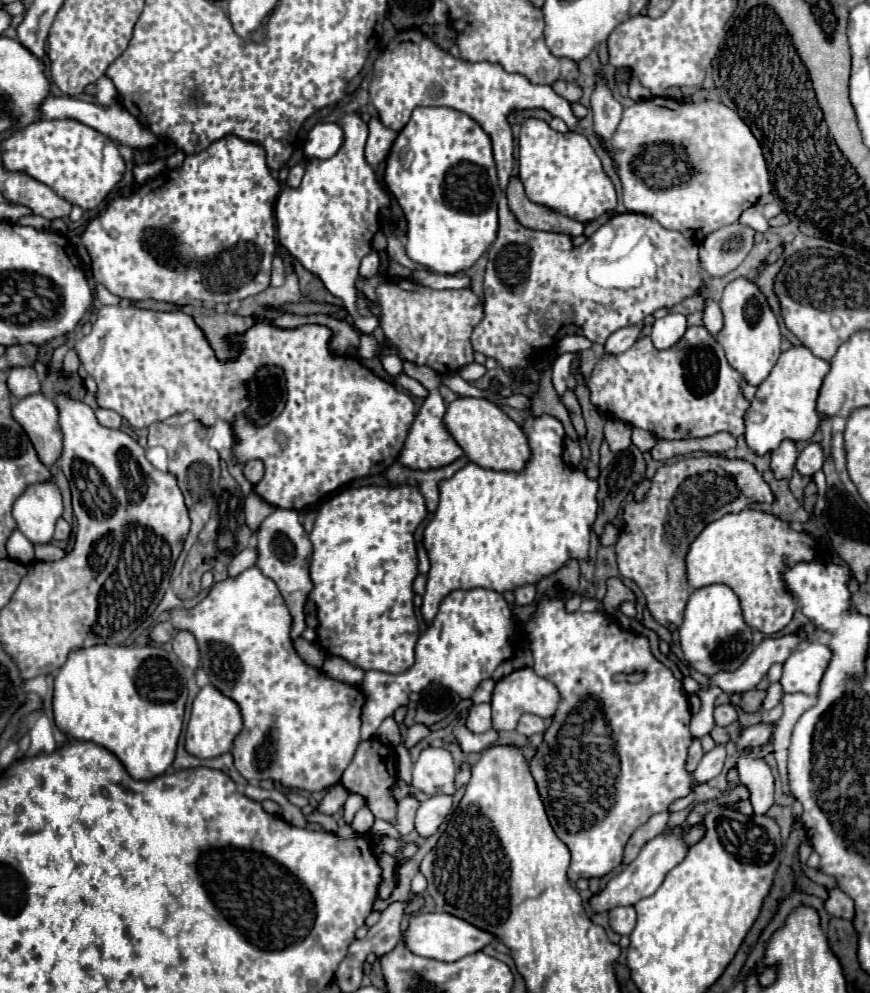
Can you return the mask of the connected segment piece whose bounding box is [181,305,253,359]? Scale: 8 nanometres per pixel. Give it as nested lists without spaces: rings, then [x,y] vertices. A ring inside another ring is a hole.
[[[183,305],[181,311],[191,315],[197,321],[197,325],[205,331],[209,343],[213,345],[217,357],[221,359],[235,355],[235,349],[227,343],[225,337],[231,333],[243,333],[245,329],[253,325],[251,317],[223,313],[223,311],[203,307],[203,305]]]

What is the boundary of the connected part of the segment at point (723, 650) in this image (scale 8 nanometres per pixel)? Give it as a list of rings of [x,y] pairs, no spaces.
[[[723,583],[705,585],[693,589],[683,623],[679,627],[679,645],[685,659],[693,669],[703,675],[715,675],[719,671],[735,671],[753,651],[753,629],[743,619],[743,611],[737,595]]]

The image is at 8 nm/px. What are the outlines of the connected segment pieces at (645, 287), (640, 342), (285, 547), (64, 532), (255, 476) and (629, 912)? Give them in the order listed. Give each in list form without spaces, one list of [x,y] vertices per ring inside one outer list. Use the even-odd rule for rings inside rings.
[[[501,197],[499,201],[499,231],[497,231],[497,239],[493,241],[493,245],[489,247],[487,251],[487,269],[485,269],[485,283],[483,283],[483,289],[485,289],[485,315],[481,319],[481,323],[475,327],[473,335],[471,335],[471,345],[475,351],[483,353],[485,357],[493,357],[499,367],[511,377],[511,379],[517,379],[521,375],[521,371],[529,369],[529,367],[535,367],[535,371],[547,371],[551,367],[551,359],[545,359],[545,361],[535,361],[533,357],[541,351],[551,351],[565,335],[583,335],[587,339],[591,339],[593,343],[599,343],[603,345],[607,341],[607,337],[611,333],[615,333],[617,329],[621,327],[627,327],[627,325],[637,325],[641,323],[647,315],[651,315],[653,311],[657,309],[671,309],[675,307],[677,303],[681,303],[683,299],[691,297],[699,283],[701,283],[701,275],[699,275],[699,265],[697,265],[697,245],[693,241],[689,241],[687,237],[683,237],[681,233],[677,231],[669,231],[669,229],[663,229],[661,225],[657,225],[657,221],[653,221],[651,217],[647,215],[639,215],[639,213],[623,213],[623,215],[613,215],[601,229],[597,229],[583,245],[573,245],[571,237],[567,233],[551,233],[551,231],[535,231],[535,229],[529,229],[529,227],[523,227],[517,217],[509,211],[507,207],[507,199]]]
[[[689,327],[683,339],[667,351],[657,351],[649,337],[639,337],[623,355],[603,355],[587,389],[591,403],[605,417],[651,431],[659,439],[709,437],[719,431],[739,437],[745,433],[745,411],[751,405],[743,395],[741,381],[743,377],[727,363],[711,333],[705,327]]]
[[[275,509],[259,527],[257,531],[257,551],[259,551],[259,561],[257,567],[261,569],[263,575],[275,581],[279,587],[289,613],[293,617],[293,627],[291,627],[291,639],[297,639],[305,631],[305,613],[303,607],[307,603],[307,597],[313,589],[313,581],[309,577],[309,565],[311,565],[311,553],[313,545],[309,541],[309,535],[305,537],[305,529],[299,523],[299,515],[295,509]]]
[[[59,519],[59,521],[57,521],[57,527],[55,527],[53,539],[55,539],[55,541],[67,541],[69,535],[71,535],[71,525],[69,525],[65,519]]]
[[[249,461],[245,467],[243,467],[243,475],[249,483],[257,483],[261,477],[263,477],[265,469],[263,469],[263,463],[261,461]]]
[[[617,907],[609,911],[609,925],[619,935],[629,935],[635,929],[635,909],[633,907]]]

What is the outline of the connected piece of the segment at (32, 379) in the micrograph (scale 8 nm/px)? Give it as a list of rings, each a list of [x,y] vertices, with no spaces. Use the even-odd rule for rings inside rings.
[[[15,367],[9,371],[9,379],[7,379],[9,391],[13,397],[23,399],[29,395],[35,395],[41,391],[41,384],[37,379],[37,373],[31,367]]]

